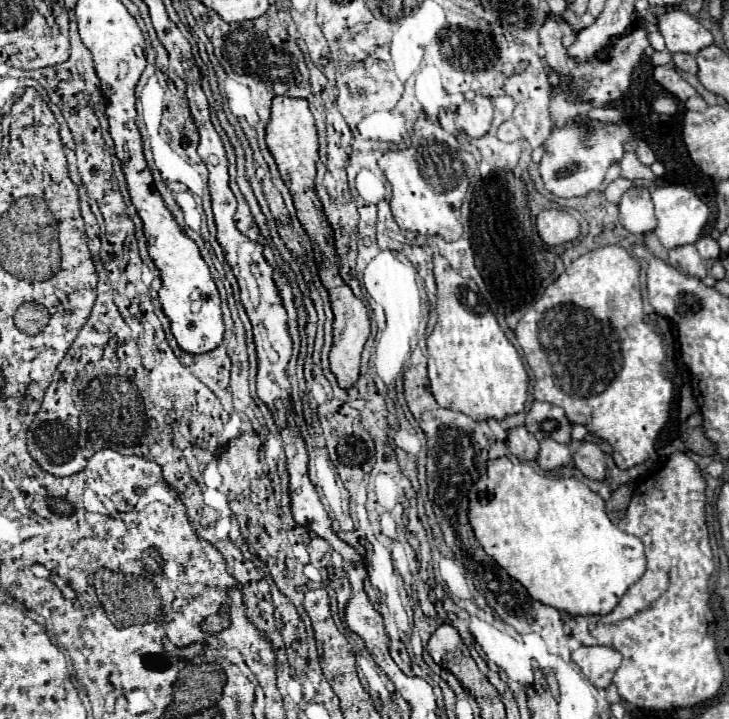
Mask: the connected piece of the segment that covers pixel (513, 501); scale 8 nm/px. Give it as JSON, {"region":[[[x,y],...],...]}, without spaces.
{"region":[[[507,456],[499,458],[499,460],[491,460],[487,462],[487,476],[481,476],[467,492],[467,498],[469,498],[469,524],[475,532],[475,538],[479,540],[479,544],[483,546],[483,550],[511,576],[515,578],[517,582],[521,582],[529,596],[533,600],[539,600],[547,606],[553,606],[557,608],[559,612],[571,612],[571,614],[607,614],[611,612],[623,598],[623,594],[627,592],[629,586],[633,586],[645,572],[645,546],[639,538],[631,536],[631,534],[625,534],[621,532],[617,526],[611,524],[609,516],[605,514],[605,502],[599,494],[595,494],[587,484],[581,482],[581,478],[585,477],[576,467],[572,465],[562,470],[555,471],[553,473],[545,473],[535,461],[526,462],[511,462]]]}

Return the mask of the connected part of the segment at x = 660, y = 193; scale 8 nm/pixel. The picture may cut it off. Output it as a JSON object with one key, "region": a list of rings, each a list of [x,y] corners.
{"region":[[[685,186],[657,188],[653,190],[653,204],[655,204],[655,218],[657,218],[655,234],[665,248],[675,248],[675,246],[697,242],[697,238],[701,236],[701,230],[707,224],[709,208],[695,196],[693,190],[687,190]]]}

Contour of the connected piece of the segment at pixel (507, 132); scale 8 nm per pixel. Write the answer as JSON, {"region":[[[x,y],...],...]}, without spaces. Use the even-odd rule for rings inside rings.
{"region":[[[509,120],[509,122],[503,122],[503,124],[499,126],[497,138],[499,138],[501,142],[515,142],[515,140],[521,138],[521,132],[519,132],[519,128]]]}

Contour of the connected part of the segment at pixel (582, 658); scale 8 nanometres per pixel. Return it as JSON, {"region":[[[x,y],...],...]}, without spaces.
{"region":[[[579,646],[571,658],[595,688],[607,688],[621,664],[621,654],[607,646]]]}

